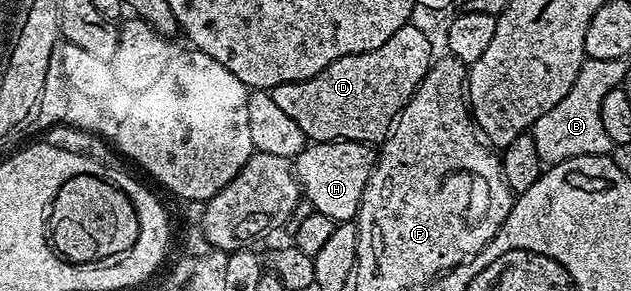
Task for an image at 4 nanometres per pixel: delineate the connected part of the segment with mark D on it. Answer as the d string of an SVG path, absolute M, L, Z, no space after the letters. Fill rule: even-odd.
M416 24L397 28L381 48L333 60L317 76L274 86L272 100L311 142L382 143L431 66L431 42Z

